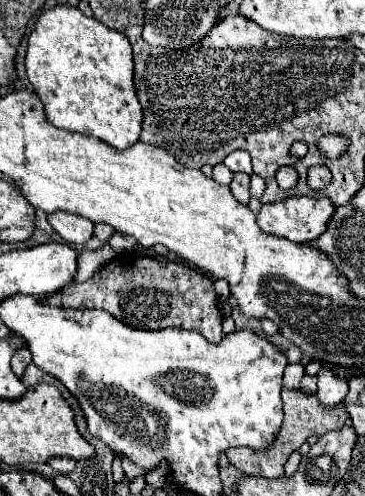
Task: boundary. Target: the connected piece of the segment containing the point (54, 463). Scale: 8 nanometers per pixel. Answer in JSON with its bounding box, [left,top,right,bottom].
[49,457,75,473]

